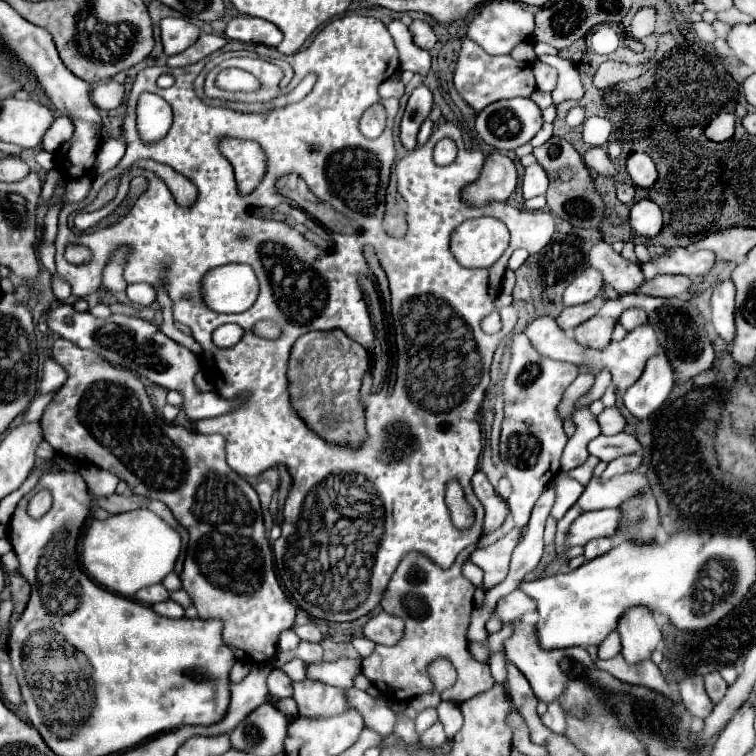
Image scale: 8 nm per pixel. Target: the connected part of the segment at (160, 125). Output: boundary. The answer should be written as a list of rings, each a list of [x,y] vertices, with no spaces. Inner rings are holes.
[[[142,94],[136,106],[136,130],[144,144],[154,144],[172,124],[172,108],[156,94]]]

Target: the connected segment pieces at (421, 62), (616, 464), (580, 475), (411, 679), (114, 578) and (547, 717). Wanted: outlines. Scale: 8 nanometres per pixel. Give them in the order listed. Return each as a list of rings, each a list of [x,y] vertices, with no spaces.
[[[400,20],[390,22],[390,34],[394,38],[394,44],[400,52],[400,68],[418,72],[418,74],[428,74],[430,70],[430,52],[424,48],[418,48],[410,36],[410,30],[406,24]]]
[[[630,454],[630,456],[620,456],[620,458],[614,458],[612,462],[608,462],[608,468],[604,470],[602,478],[612,478],[614,474],[624,474],[624,472],[632,472],[640,466],[642,462],[642,456],[640,454]]]
[[[590,456],[582,466],[578,466],[578,468],[574,468],[574,470],[570,470],[568,472],[568,476],[572,476],[572,478],[576,478],[580,484],[588,484],[590,482],[590,478],[592,478],[592,472],[594,472],[594,468],[596,468],[596,464],[598,464],[600,460],[596,458],[596,456]]]
[[[478,544],[462,550],[456,562],[446,570],[434,564],[430,558],[422,556],[420,552],[408,552],[400,560],[380,606],[384,612],[404,620],[404,636],[396,646],[376,646],[374,652],[362,662],[362,674],[372,684],[376,684],[382,696],[414,698],[434,690],[434,684],[428,676],[428,666],[438,658],[450,660],[458,672],[454,686],[442,692],[442,700],[464,702],[470,696],[486,692],[494,686],[488,664],[482,664],[474,660],[474,656],[470,656],[466,640],[466,628],[470,622],[470,612],[474,608],[472,600],[476,586],[462,576],[460,568],[476,548]]]
[[[132,510],[108,516],[106,520],[86,520],[78,538],[78,552],[82,556],[82,568],[90,578],[116,594],[132,596],[140,588],[162,582],[172,572],[180,552],[180,536],[154,512]]]
[[[552,704],[552,706],[548,706],[548,712],[542,716],[542,722],[552,730],[552,732],[556,732],[556,734],[564,734],[564,730],[566,730],[566,716],[562,714],[562,712],[558,712],[558,706],[556,704]]]

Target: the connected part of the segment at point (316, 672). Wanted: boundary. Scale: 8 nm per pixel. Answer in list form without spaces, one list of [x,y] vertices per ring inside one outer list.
[[[342,658],[336,662],[318,662],[307,665],[307,676],[313,680],[342,690],[354,688],[354,678],[360,674],[360,658]]]

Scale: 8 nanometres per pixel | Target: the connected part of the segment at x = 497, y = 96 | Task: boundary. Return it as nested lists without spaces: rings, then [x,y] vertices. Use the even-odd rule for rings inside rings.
[[[462,38],[462,46],[460,46],[456,68],[454,68],[454,86],[464,98],[464,102],[470,104],[476,112],[484,110],[488,104],[496,100],[514,98],[514,96],[530,96],[536,90],[530,64],[518,62],[508,54],[490,56],[476,42],[468,38]]]

